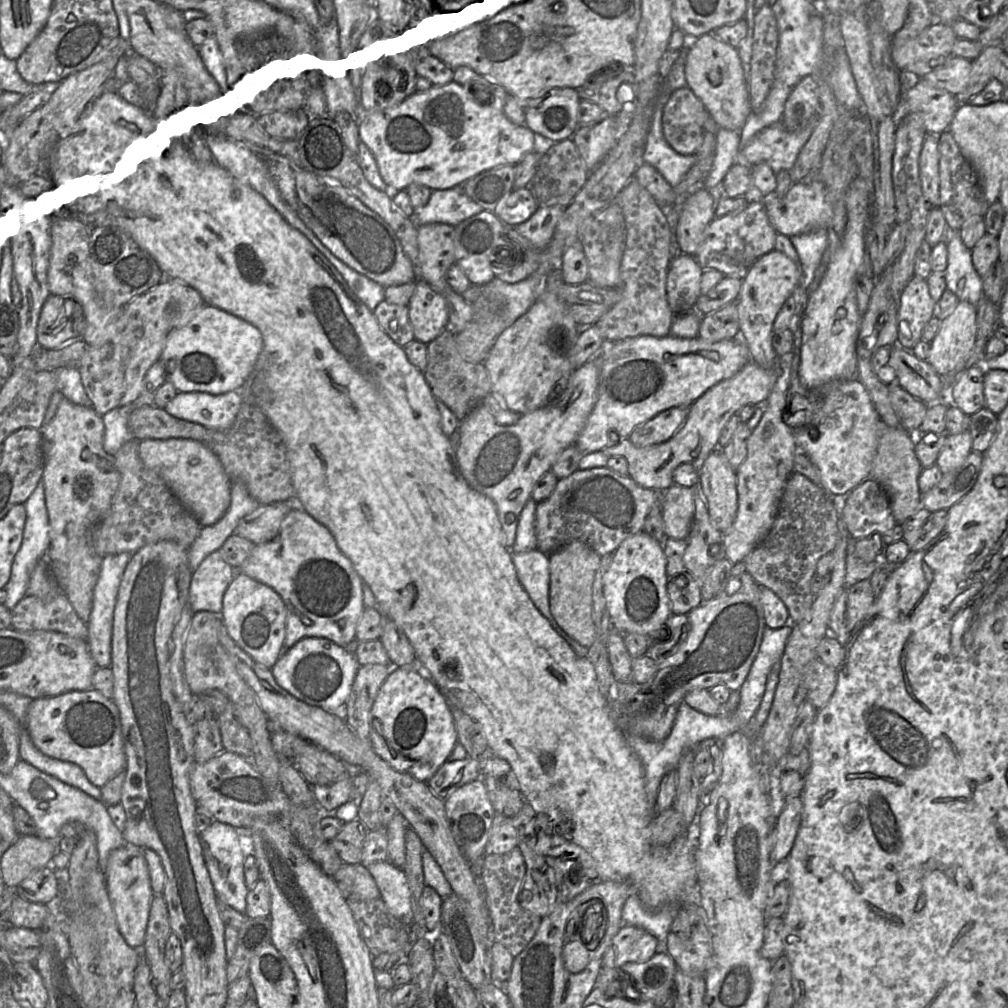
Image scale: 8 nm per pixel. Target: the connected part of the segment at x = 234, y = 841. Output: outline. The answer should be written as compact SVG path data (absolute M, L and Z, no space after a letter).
M212 820L210 825L198 836L205 865L217 898L236 911L245 914L249 889L244 879L244 860L250 854L249 830Z

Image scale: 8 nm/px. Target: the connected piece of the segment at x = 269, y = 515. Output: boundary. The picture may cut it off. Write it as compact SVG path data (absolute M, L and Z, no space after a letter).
M292 502L260 505L240 520L235 533L253 544L268 542L278 534L282 521L292 508Z

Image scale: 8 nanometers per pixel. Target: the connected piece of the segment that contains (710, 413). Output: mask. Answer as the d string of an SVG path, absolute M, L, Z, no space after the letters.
M793 352L778 357L774 369L764 369L752 360L733 377L707 390L688 408L687 417L680 429L666 442L648 447L636 447L629 439L623 439L602 451L610 458L622 456L628 463L628 476L643 488L665 492L672 484L673 470L684 463L698 467L718 447L720 434L730 418L748 404L762 405L767 400L780 373L790 370Z

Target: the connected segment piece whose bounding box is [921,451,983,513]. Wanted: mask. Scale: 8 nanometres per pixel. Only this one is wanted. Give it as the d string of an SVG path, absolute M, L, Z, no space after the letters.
M971 451L959 467L942 473L940 481L929 491L921 494L921 507L933 513L948 510L961 500L976 483L981 470L982 454Z

